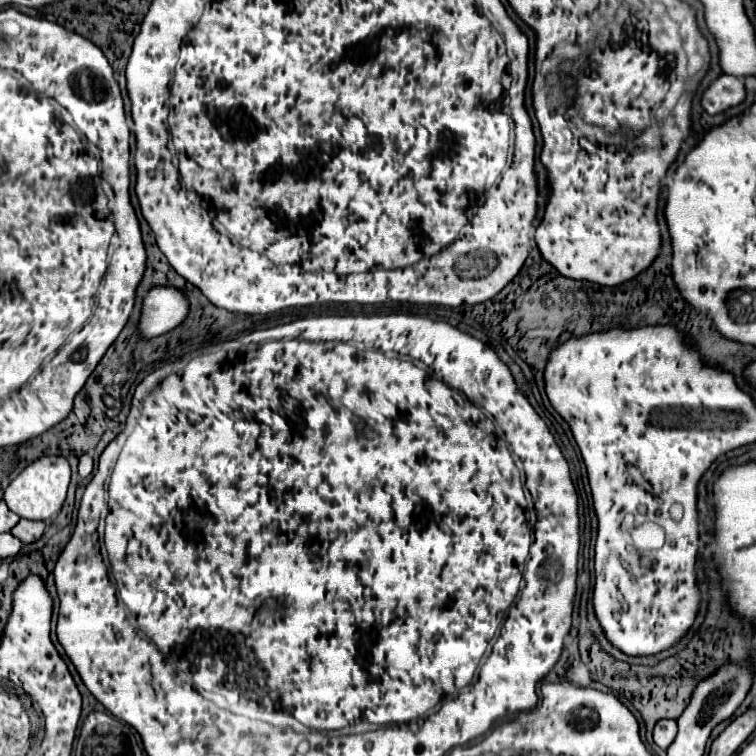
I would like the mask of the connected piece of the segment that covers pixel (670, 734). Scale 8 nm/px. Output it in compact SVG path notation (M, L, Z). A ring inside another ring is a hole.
M659 720L653 730L653 740L659 748L669 748L677 736L677 720Z

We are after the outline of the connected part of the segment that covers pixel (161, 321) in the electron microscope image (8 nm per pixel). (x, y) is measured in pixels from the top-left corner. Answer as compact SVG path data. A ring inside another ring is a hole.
M167 286L153 288L143 302L139 330L145 338L155 338L181 324L187 312L189 312L189 302L179 290Z

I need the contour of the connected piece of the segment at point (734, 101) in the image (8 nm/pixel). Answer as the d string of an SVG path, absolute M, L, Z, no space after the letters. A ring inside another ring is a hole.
M723 74L705 90L701 104L711 116L715 116L733 106L739 106L745 100L745 96L747 96L747 90L743 80Z

